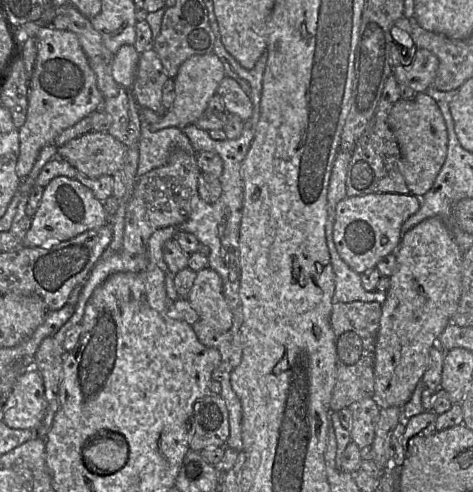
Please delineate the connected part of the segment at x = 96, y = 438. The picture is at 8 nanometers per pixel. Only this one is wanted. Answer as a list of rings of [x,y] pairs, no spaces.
[[[119,433],[94,435],[85,444],[82,455],[86,466],[101,475],[112,475],[121,470],[128,461],[129,447]]]

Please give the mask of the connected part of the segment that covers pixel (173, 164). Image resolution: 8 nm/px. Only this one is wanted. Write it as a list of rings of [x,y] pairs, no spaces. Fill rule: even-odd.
[[[175,149],[165,165],[152,169],[137,180],[125,214],[122,247],[125,254],[145,255],[148,240],[156,230],[178,226],[188,219],[192,199],[198,195],[200,173],[194,154]]]

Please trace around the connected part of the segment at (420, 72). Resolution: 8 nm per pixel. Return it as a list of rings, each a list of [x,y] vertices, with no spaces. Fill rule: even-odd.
[[[418,48],[408,65],[394,67],[393,75],[399,85],[411,87],[416,93],[425,92],[435,79],[438,58],[429,50]]]

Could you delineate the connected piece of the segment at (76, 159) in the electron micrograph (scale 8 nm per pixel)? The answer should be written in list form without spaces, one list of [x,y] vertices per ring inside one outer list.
[[[88,132],[58,147],[57,157],[88,178],[122,171],[127,147],[108,132]]]

